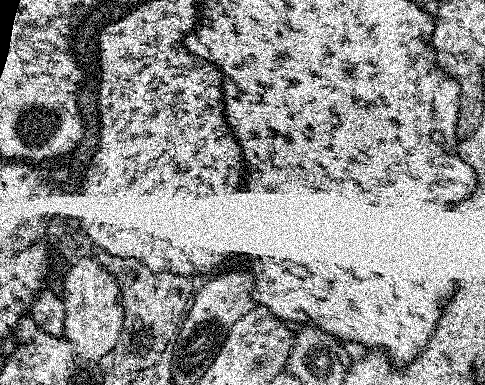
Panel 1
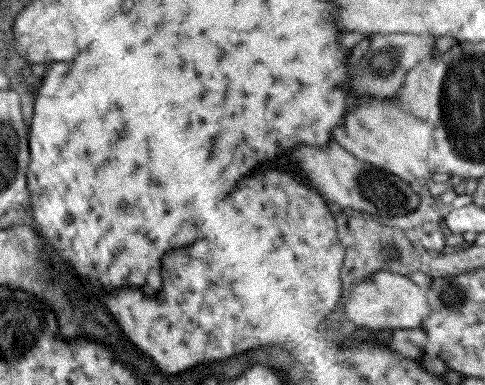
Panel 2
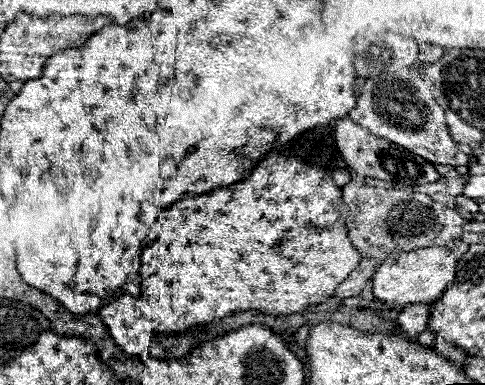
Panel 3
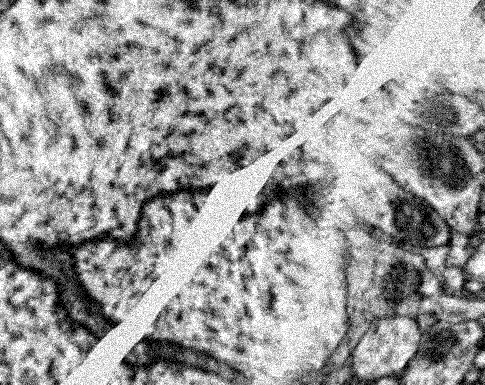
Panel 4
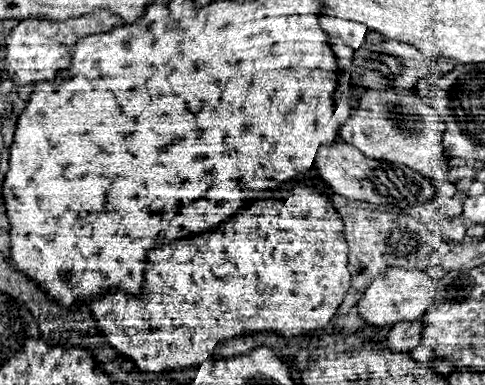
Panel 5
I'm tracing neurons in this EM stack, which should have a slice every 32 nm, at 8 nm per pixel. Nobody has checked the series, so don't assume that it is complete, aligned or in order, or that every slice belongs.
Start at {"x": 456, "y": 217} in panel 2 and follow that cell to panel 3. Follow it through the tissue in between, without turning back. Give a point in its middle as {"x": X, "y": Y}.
{"x": 481, "y": 186}

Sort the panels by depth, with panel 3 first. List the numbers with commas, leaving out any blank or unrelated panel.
3, 4, 5, 1, 2

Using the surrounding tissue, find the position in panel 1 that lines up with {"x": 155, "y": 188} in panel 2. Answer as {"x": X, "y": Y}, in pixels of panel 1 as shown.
{"x": 286, "y": 82}

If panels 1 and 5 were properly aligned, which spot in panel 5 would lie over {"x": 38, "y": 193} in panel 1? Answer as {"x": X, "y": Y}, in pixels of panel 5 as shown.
{"x": 319, "y": 372}

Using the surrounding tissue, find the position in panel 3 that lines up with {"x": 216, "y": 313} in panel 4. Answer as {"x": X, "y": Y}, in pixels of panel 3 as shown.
{"x": 217, "y": 275}

